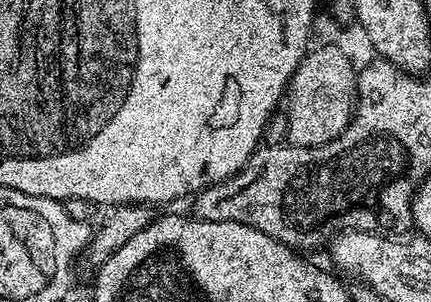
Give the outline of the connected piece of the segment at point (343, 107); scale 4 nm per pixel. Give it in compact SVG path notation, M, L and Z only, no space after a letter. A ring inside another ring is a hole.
M324 43L321 47L313 46L304 54L286 88L287 142L291 146L321 147L340 138L346 125L352 120L357 74L357 68L352 68L351 57L332 43Z

